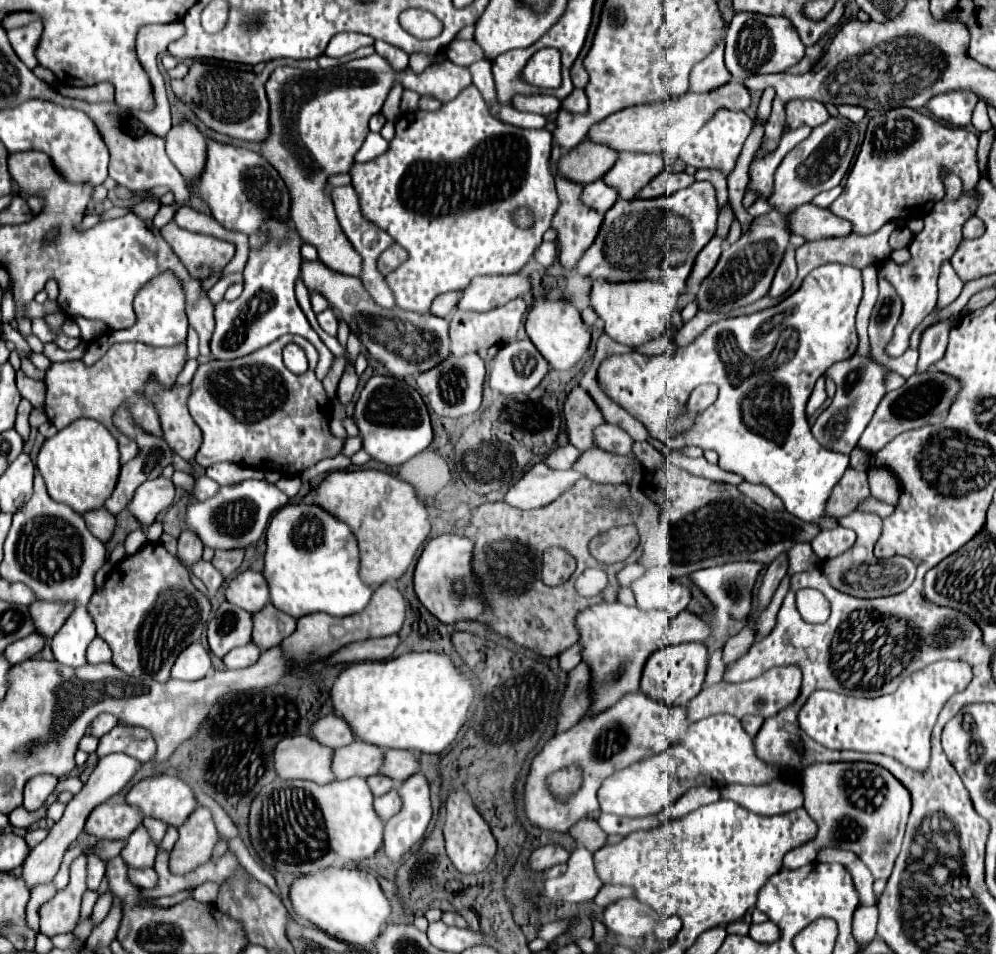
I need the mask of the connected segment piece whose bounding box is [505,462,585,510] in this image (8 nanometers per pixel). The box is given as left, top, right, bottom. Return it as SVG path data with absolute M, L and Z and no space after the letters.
M539 462L507 492L505 502L521 510L541 508L557 500L581 478L585 474L577 474L577 470L553 470L545 462Z

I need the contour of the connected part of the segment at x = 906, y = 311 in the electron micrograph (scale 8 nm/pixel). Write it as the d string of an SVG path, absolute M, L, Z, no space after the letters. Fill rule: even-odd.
M951 172L945 174L943 186L947 190L945 200L933 208L933 214L925 216L925 228L911 242L911 256L913 258L907 264L897 264L895 260L889 258L877 268L879 276L885 278L889 284L893 284L893 288L897 291L903 304L901 318L895 326L895 334L893 334L891 342L885 346L885 354L889 354L889 356L901 356L907 350L911 332L917 328L917 324L923 322L925 316L929 316L929 312L936 308L939 266L943 260L949 260L951 254L955 252L959 240L963 238L961 228L963 228L965 220L969 220L973 214L973 200L971 200L973 192L967 192L967 194L961 192L959 176L955 176ZM953 198L957 198L957 200L953 200Z

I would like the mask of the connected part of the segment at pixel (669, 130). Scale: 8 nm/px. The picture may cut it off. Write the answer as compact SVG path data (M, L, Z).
M731 80L709 92L685 92L679 98L671 98L659 104L637 104L623 108L597 122L589 130L589 138L593 142L605 142L617 152L667 152L669 148L677 148L679 138L691 138L709 122L709 118L725 108L725 110L747 110L749 106L749 90L743 82Z

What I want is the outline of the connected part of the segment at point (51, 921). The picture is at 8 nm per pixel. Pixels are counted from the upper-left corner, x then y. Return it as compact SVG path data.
M87 857L71 862L71 880L65 890L57 892L41 906L39 931L48 937L70 933L78 924L81 902L87 890Z

